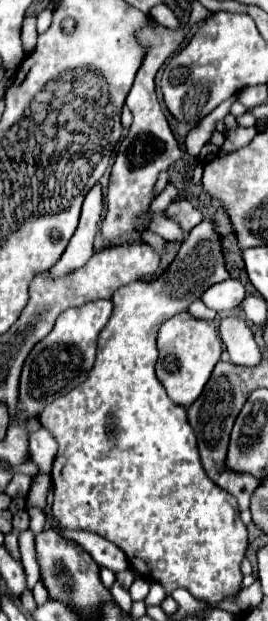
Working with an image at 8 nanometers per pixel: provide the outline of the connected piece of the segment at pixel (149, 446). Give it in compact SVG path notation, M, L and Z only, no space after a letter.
M205 218L181 242L179 254L161 276L131 282L113 294L115 310L99 334L97 360L89 378L69 394L59 396L39 414L39 422L51 430L59 442L51 474L55 492L53 514L59 524L63 528L101 534L127 554L129 566L133 566L141 578L161 582L167 594L175 588L187 588L197 600L205 600L207 604L217 604L241 590L241 562L247 550L247 528L239 518L235 498L213 484L205 474L193 428L187 422L187 408L171 402L155 376L155 340L159 326L167 318L185 312L207 288L231 278L225 268L221 236L213 230L215 222Z

